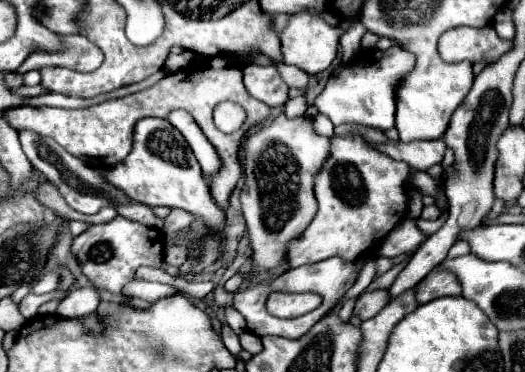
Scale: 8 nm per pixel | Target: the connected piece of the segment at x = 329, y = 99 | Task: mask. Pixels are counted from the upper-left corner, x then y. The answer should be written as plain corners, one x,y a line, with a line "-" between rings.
391,46
389,50
361,50
355,58
355,62
349,62
335,78
331,78
325,86
325,90
315,98
315,106
321,114
325,114
335,126
345,124
345,122
355,122
363,124
369,128
379,128
387,130
387,126
395,126
395,88
403,80
403,76
409,74
413,68
413,54
401,50
399,46

